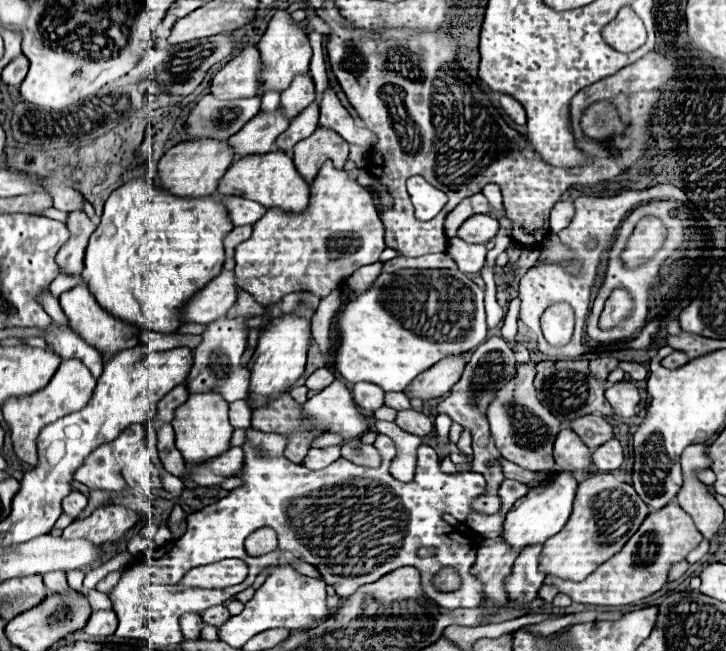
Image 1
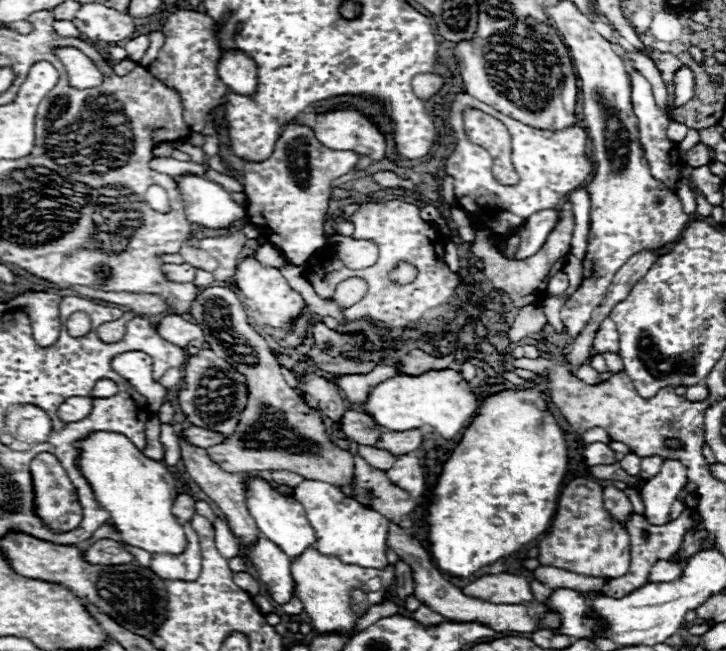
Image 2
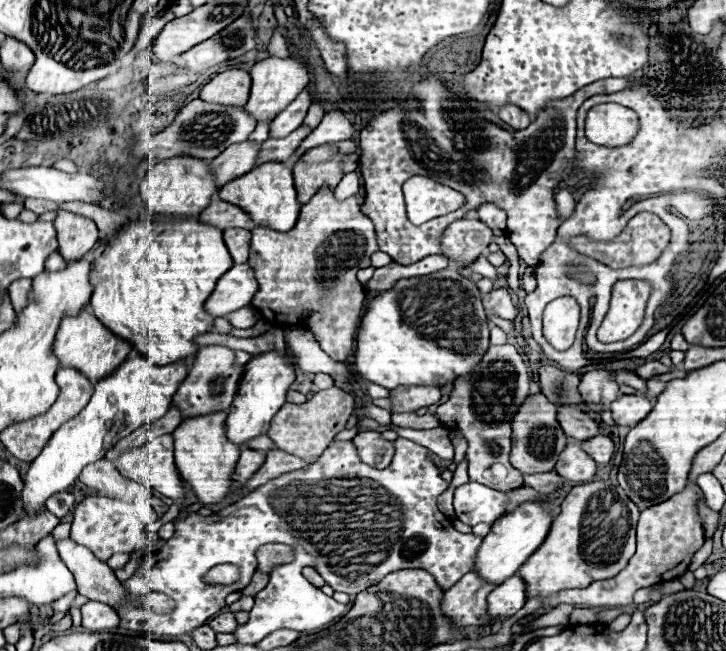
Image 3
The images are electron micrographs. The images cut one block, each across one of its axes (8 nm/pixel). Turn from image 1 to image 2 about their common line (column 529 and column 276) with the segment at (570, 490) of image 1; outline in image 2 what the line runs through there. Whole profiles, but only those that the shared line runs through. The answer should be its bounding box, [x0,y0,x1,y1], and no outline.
[248,478,316,558]

